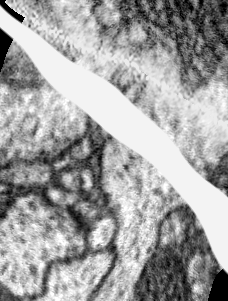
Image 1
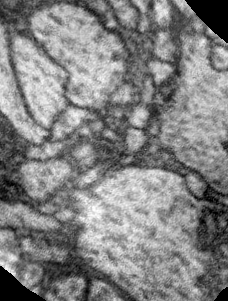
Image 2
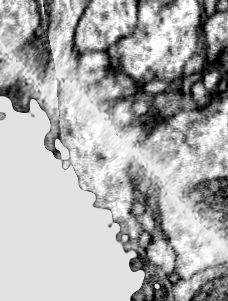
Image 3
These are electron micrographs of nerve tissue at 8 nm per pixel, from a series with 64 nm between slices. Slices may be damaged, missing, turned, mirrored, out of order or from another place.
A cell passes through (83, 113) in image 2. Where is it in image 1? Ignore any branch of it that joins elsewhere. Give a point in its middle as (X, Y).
(101, 233)

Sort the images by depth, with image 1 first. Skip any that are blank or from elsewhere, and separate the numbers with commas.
1, 3, 2

